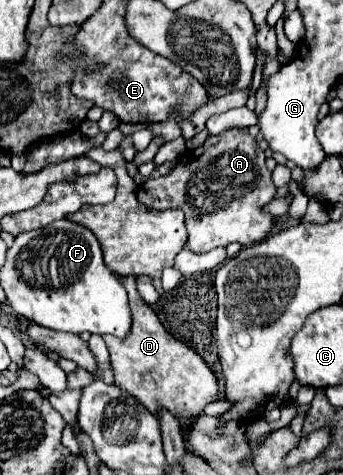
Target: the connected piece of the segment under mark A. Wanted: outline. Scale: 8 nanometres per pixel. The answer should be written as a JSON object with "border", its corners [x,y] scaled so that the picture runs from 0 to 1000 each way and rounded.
{"border":[[[673,267],[644,276],[638,284],[609,284],[603,297],[569,314],[569,331],[522,339],[499,364],[464,377],[434,377],[399,398],[399,415],[417,432],[440,440],[499,440],[522,436],[539,448],[539,474],[551,486],[545,524],[569,533],[598,533],[627,520],[656,520],[679,507],[708,520],[755,512],[808,469],[808,457],[767,448],[767,436],[796,423],[808,411],[808,394],[790,381],[790,360],[773,352],[773,322],[749,305],[743,288],[726,284],[720,267]]]}

